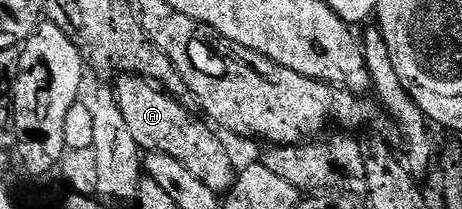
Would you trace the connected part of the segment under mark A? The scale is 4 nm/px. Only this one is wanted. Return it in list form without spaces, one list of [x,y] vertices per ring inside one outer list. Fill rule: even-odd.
[[[121,73],[117,78],[120,79],[114,85],[116,103],[137,142],[149,142],[152,145],[149,147],[174,156],[174,160],[186,164],[186,168],[190,168],[190,172],[194,172],[194,176],[198,176],[206,188],[228,192],[233,187],[232,158],[219,138],[221,135],[199,113],[191,114],[181,99],[172,97],[167,90],[141,75]]]

